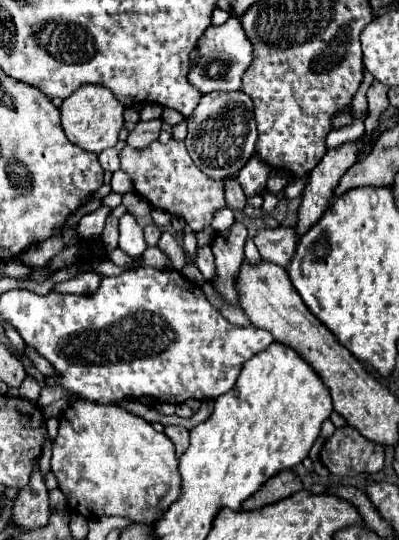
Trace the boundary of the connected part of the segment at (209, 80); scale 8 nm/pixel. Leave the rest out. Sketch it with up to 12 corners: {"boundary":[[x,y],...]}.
{"boundary":[[238,19],[208,27],[188,81],[238,91],[252,43]]}

